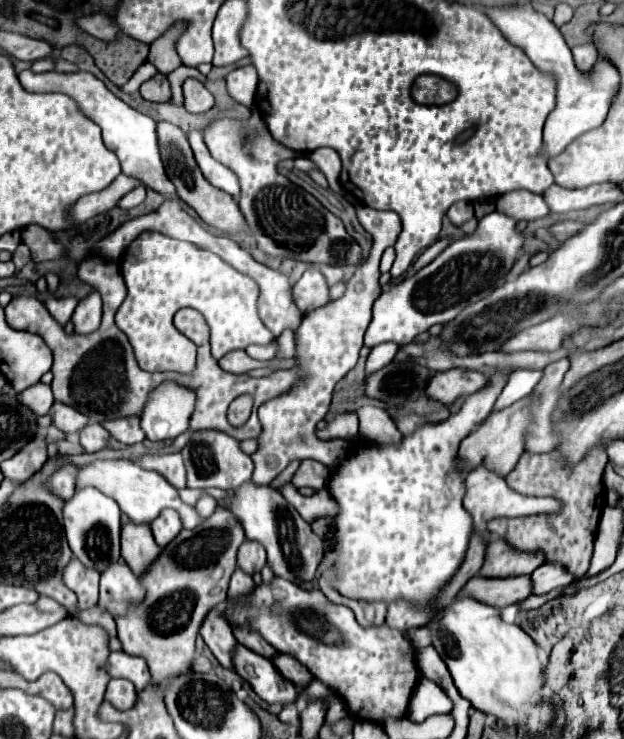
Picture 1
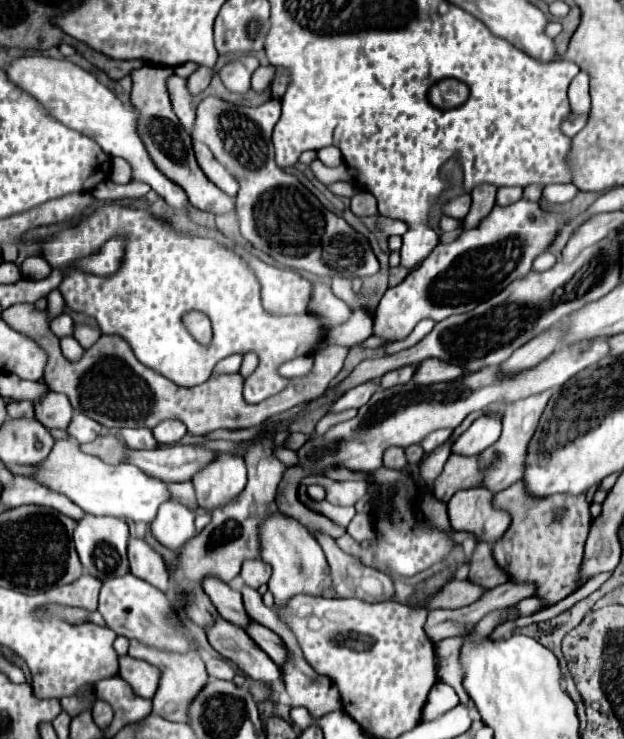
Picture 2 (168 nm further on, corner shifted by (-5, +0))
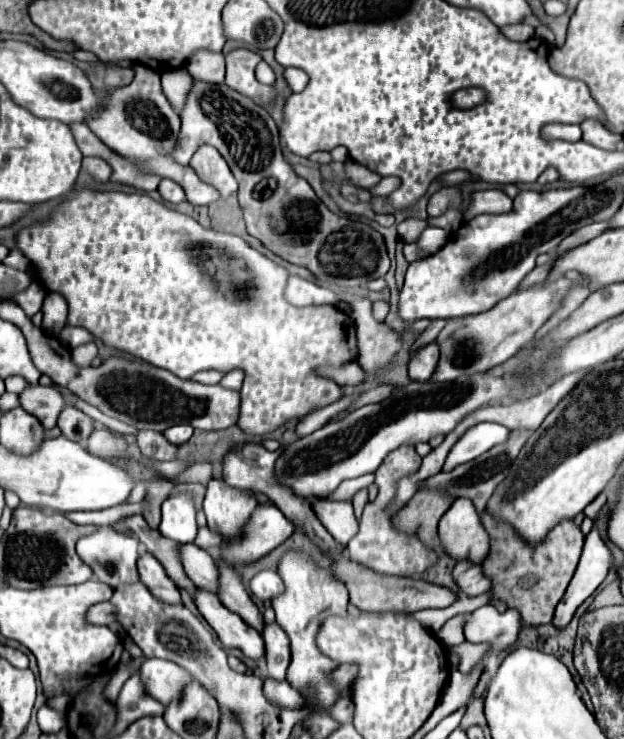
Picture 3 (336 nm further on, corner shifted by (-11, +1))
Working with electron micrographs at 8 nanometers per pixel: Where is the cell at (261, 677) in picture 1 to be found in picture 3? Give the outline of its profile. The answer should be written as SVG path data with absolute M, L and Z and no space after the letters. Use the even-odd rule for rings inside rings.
M197 590L195 604L225 648L239 648L251 660L265 658L265 642L261 634L247 626L235 612L225 608L215 594Z

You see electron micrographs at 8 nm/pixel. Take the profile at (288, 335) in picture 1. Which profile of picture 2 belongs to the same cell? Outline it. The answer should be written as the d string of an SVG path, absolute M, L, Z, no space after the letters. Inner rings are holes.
M305 355L305 357L297 357L297 359L291 359L291 361L283 363L279 367L279 375L293 379L293 377L307 375L311 369L313 369L313 355Z

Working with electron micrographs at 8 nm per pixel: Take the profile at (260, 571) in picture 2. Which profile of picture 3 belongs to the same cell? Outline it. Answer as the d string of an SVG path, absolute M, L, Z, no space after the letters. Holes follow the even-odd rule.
M263 570L251 578L249 588L259 600L271 600L283 590L283 582L275 570Z

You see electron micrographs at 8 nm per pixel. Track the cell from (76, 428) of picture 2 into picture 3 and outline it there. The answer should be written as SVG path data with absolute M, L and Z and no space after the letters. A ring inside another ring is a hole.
M67 406L63 408L57 426L61 428L63 436L71 438L73 442L85 442L93 432L93 418L73 406Z

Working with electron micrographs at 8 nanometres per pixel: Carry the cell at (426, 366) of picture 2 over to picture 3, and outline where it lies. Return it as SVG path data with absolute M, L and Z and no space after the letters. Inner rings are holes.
M427 344L425 348L421 348L409 362L409 378L411 380L419 380L419 382L427 382L439 364L439 348L437 344Z

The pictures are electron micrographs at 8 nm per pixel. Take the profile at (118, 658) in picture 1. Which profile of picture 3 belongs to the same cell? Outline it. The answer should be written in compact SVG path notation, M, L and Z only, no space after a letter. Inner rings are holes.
M145 660L143 666L139 668L141 682L145 686L145 692L153 698L157 698L161 704L171 702L183 686L187 686L187 670L183 670L179 664L171 660Z

